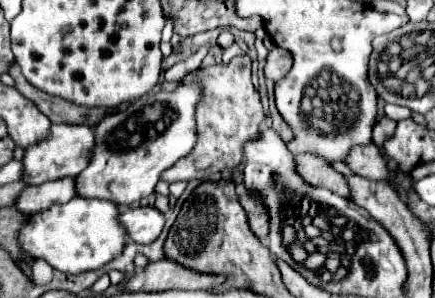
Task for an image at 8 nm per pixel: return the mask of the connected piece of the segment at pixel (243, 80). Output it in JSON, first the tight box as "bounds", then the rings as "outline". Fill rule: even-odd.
{"bounds":[161,55,263,183],"outline":[[[247,55],[233,57],[227,65],[211,65],[207,69],[193,71],[185,77],[185,81],[195,75],[203,83],[203,103],[197,107],[197,129],[199,139],[195,149],[179,159],[173,167],[169,167],[161,179],[167,183],[175,181],[193,181],[193,179],[209,179],[211,175],[233,169],[243,163],[243,143],[247,139],[259,137],[259,123],[263,121],[263,107],[259,101],[259,93],[251,83],[251,59]]]}

